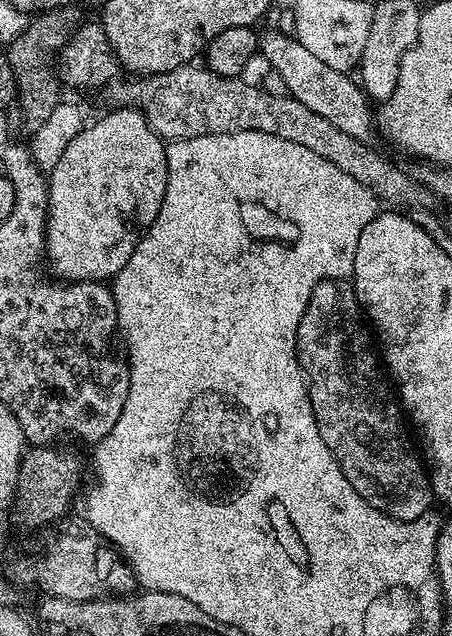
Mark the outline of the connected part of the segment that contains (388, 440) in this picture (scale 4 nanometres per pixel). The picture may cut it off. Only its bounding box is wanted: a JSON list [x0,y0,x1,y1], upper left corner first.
[296,280,432,520]

